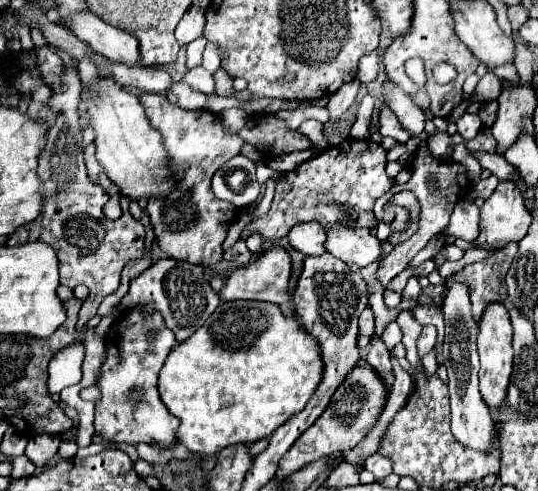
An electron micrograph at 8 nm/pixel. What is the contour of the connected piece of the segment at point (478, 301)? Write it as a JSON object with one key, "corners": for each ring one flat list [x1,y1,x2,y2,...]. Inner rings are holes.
{"corners":[[510,243,508,249,500,249,482,261,466,265,454,277,454,281,466,281,466,285,470,289,472,315,474,315,476,323,480,321,484,309,490,303,504,303,506,301,508,293,506,293,504,277,510,269,516,247,518,247,516,243]]}

